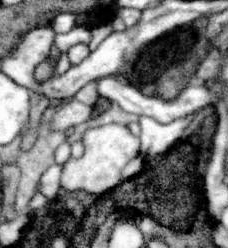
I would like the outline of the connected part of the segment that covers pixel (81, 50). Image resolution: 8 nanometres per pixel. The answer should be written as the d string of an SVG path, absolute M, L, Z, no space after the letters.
M75 44L67 54L69 54L71 64L79 64L83 58L89 56L89 48L87 48L87 44Z

